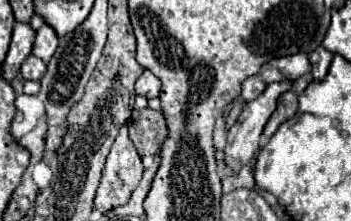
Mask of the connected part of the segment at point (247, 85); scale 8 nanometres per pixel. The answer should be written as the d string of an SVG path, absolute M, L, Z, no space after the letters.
M256 74L256 76L250 76L244 84L242 84L242 98L246 100L246 102L250 102L250 100L254 100L254 98L258 98L262 92L264 92L264 88L266 88L266 84L260 80L260 76Z

